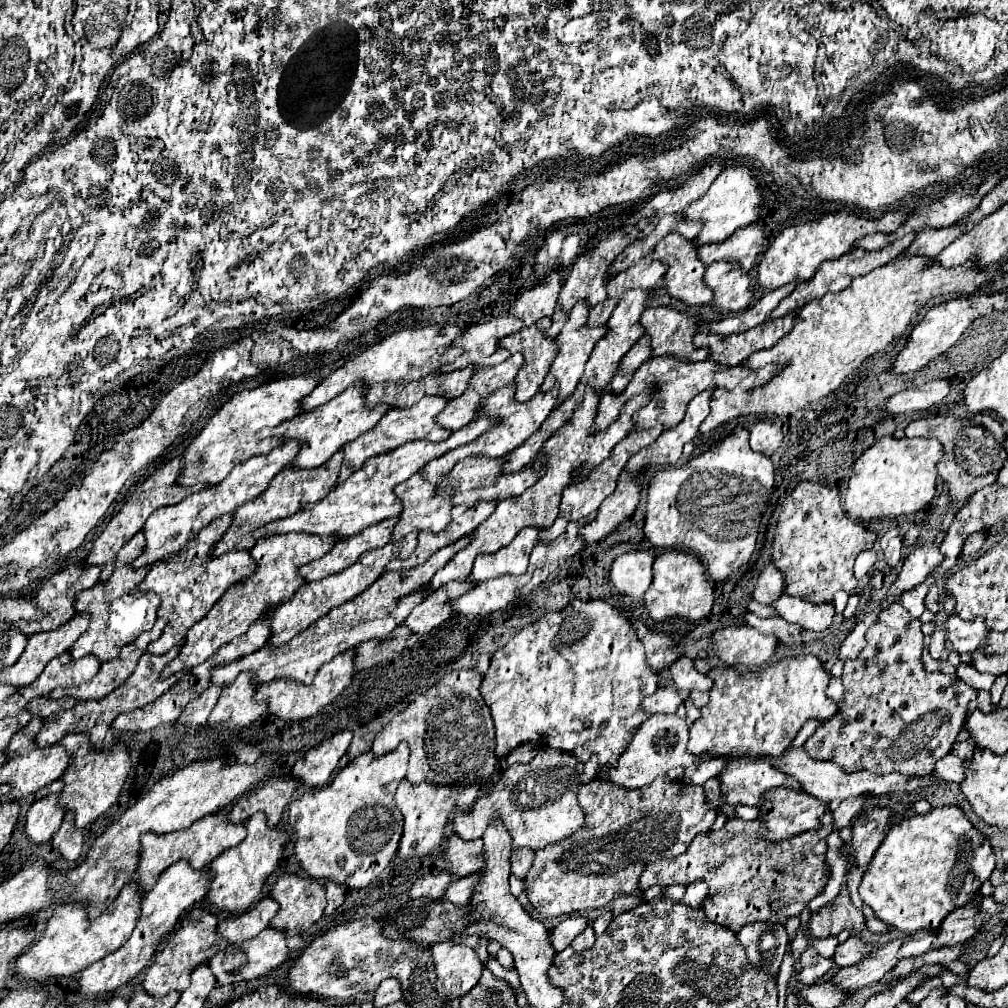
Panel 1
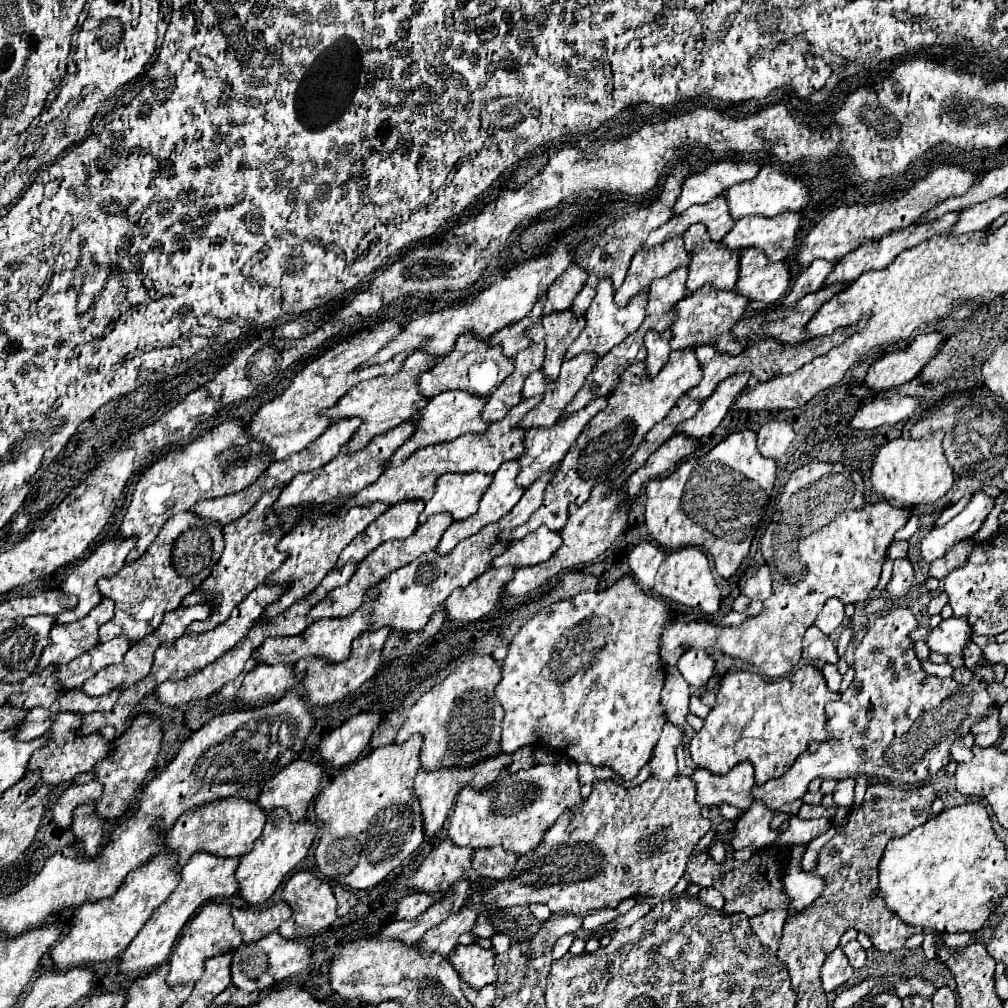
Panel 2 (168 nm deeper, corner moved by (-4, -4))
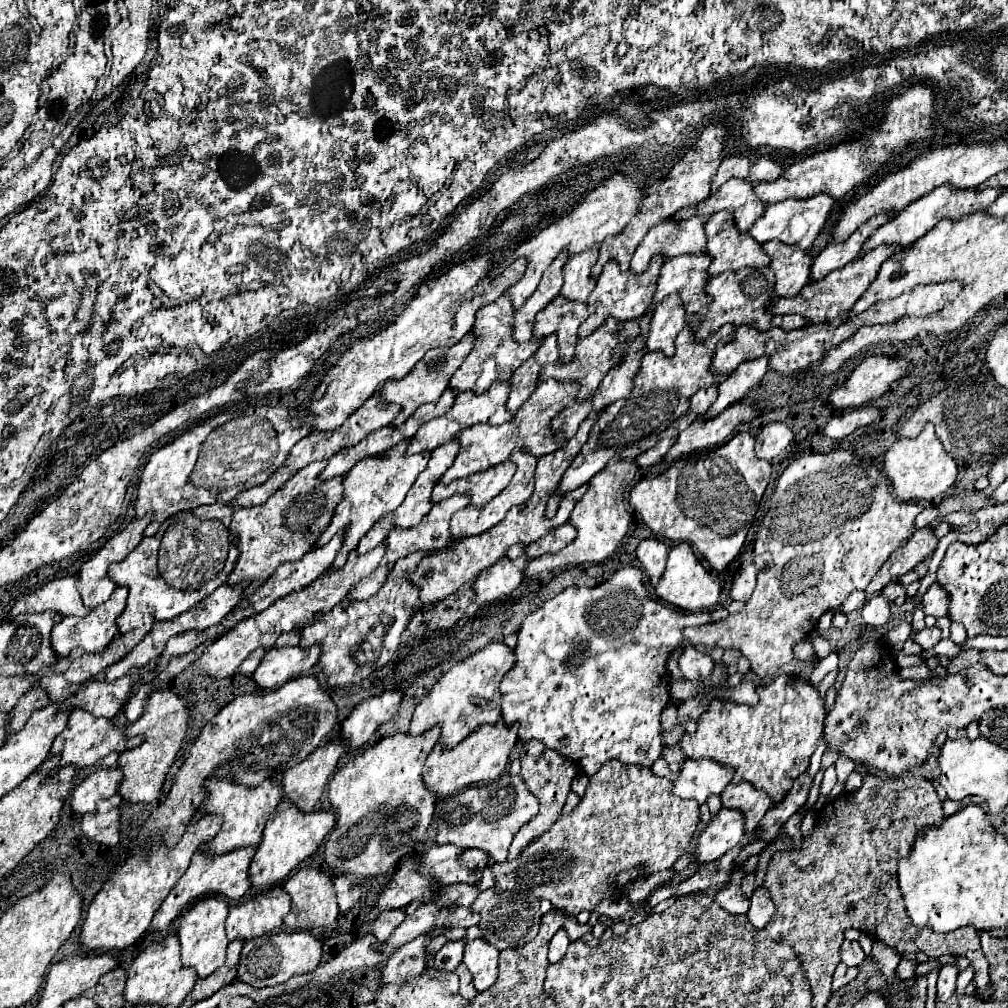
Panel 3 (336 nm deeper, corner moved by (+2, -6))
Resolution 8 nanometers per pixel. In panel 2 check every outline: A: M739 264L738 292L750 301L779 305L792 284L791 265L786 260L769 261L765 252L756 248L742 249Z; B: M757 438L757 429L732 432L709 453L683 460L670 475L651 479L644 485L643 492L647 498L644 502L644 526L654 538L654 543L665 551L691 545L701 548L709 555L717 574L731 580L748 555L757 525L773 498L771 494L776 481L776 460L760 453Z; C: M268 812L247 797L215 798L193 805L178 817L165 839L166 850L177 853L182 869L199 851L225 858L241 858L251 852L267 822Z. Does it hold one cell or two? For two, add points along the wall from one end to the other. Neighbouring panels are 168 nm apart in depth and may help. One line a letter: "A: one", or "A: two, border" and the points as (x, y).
A: one
B: one
C: one

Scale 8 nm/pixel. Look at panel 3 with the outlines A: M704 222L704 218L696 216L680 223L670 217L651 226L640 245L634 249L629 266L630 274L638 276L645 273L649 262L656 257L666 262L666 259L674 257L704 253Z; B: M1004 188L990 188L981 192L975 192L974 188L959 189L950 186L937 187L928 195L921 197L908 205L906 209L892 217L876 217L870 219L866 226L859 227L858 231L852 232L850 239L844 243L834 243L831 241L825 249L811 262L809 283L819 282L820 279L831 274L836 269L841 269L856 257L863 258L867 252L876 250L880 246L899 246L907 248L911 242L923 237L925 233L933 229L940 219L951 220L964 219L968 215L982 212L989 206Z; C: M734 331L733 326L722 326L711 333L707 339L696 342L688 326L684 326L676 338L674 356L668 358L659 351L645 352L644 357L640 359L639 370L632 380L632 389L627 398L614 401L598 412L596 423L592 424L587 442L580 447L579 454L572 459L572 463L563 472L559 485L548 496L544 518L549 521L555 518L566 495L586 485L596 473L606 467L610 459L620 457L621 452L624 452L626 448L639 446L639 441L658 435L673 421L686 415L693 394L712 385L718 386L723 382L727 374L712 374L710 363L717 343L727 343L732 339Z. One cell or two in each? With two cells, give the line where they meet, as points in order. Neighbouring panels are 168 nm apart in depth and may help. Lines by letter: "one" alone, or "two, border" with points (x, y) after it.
A: one
B: two, border (890, 217), (863, 242), (857, 253), (858, 256)
C: one

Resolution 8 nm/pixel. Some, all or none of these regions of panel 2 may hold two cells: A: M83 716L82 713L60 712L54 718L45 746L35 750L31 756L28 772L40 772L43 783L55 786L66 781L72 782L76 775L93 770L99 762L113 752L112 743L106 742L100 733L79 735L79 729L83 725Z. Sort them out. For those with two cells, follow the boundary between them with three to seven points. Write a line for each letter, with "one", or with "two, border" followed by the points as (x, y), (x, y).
A: one

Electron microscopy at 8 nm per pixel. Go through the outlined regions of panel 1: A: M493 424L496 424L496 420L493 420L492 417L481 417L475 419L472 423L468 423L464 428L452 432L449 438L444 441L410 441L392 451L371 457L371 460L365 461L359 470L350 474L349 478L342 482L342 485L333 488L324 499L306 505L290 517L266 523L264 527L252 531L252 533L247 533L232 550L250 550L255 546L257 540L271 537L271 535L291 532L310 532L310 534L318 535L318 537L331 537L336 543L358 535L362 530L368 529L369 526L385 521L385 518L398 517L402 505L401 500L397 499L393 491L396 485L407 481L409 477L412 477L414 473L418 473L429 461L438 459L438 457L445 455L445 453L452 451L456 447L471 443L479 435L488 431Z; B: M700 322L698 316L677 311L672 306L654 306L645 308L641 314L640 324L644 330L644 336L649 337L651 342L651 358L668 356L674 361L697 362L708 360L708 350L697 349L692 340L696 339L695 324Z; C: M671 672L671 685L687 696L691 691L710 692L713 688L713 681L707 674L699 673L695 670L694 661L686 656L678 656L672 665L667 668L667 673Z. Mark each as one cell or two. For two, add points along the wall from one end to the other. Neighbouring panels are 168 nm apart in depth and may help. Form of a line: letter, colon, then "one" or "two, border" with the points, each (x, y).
A: one
B: one
C: one

